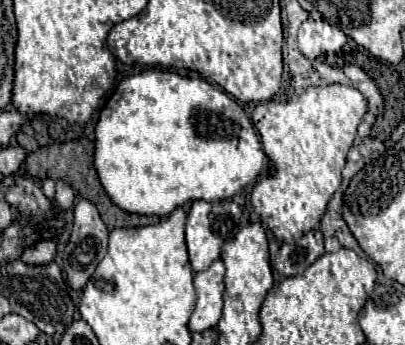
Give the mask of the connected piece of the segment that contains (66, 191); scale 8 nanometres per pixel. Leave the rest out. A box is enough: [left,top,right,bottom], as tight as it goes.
[55,180,75,210]

